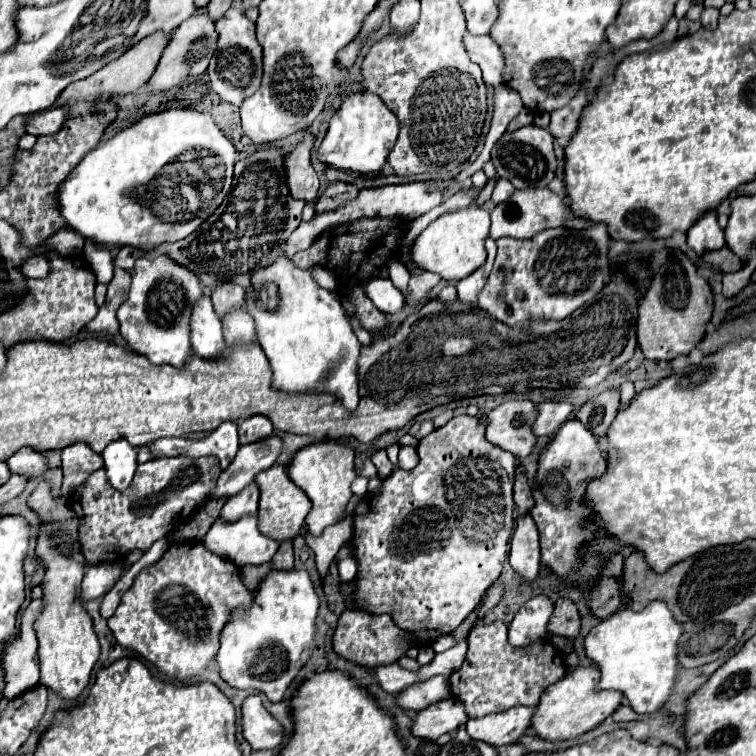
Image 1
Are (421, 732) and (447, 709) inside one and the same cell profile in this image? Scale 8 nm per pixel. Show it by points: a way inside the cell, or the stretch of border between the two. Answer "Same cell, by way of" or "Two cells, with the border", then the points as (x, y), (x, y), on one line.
Same cell, by way of (432, 721)

